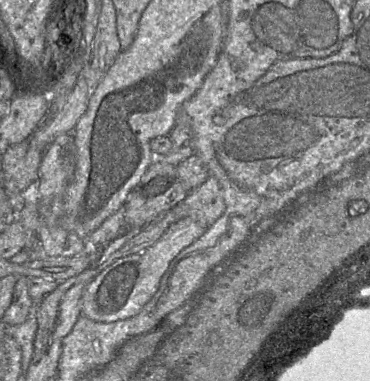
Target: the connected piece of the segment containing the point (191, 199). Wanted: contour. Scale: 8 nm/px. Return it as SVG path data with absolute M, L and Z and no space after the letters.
M208 175L197 188L188 193L185 199L171 208L173 223L190 218L202 227L208 228L224 212L225 202L218 180Z

